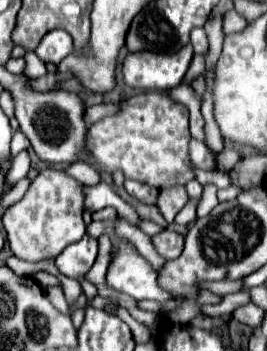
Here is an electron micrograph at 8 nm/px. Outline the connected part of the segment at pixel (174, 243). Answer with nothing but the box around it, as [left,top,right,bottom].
[152,230,184,260]

